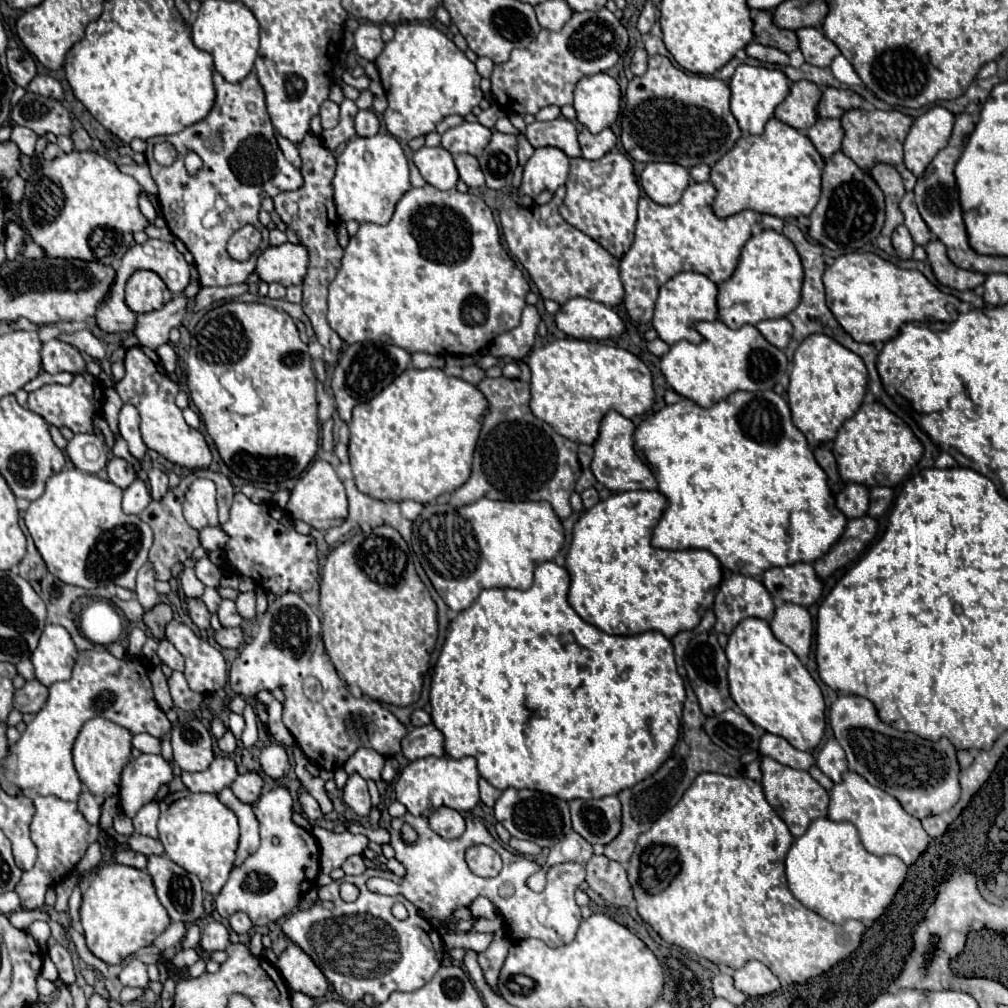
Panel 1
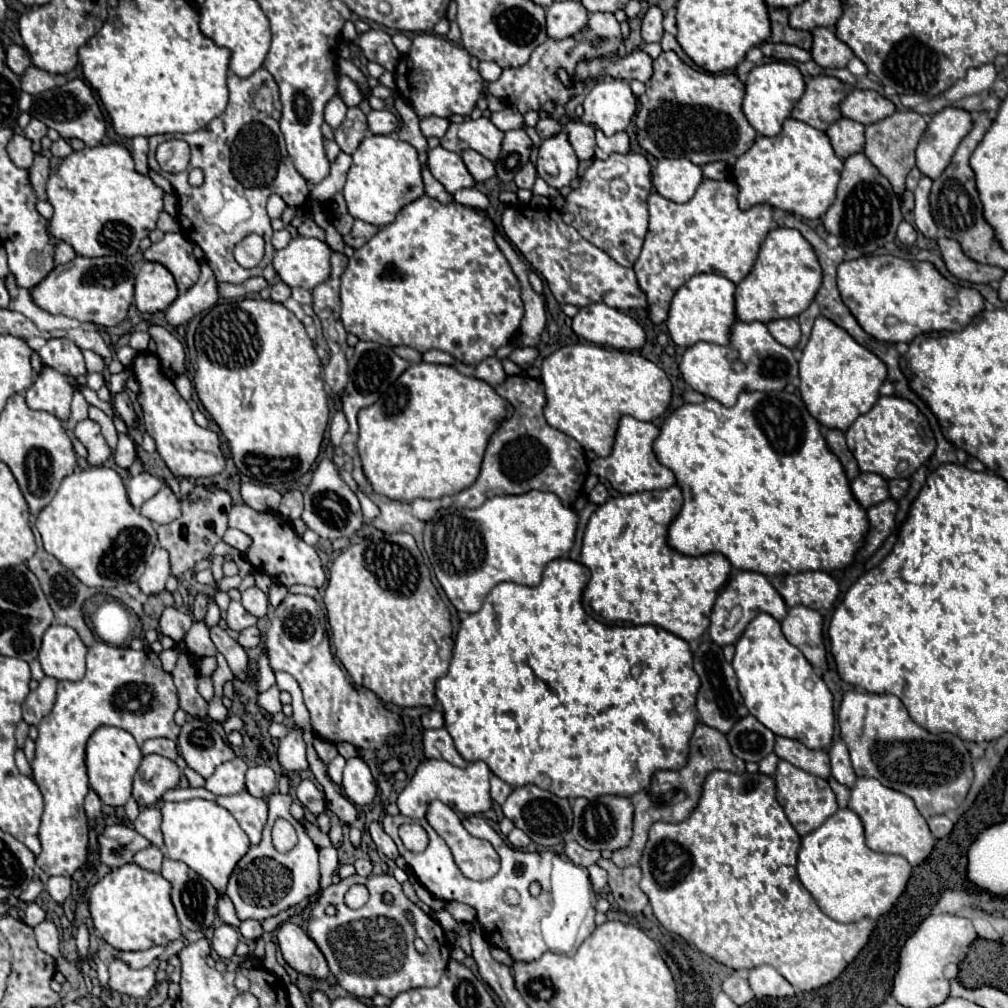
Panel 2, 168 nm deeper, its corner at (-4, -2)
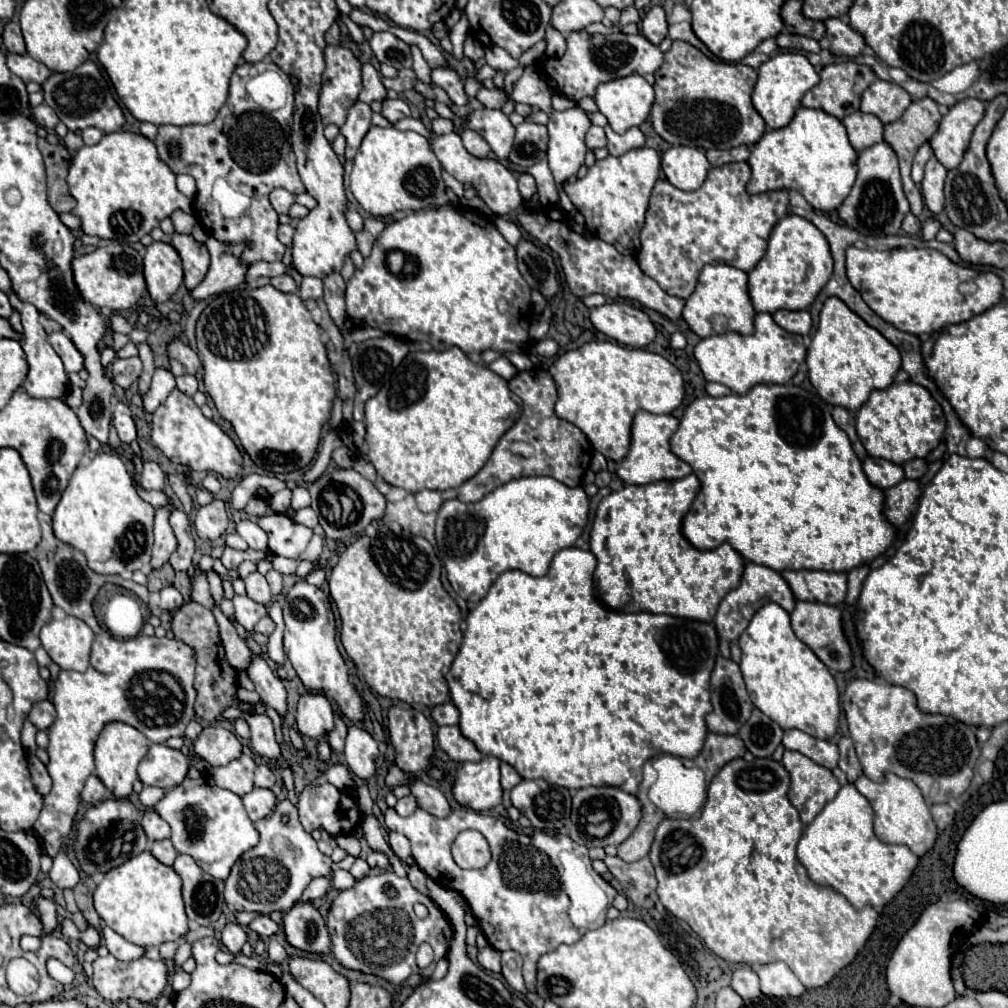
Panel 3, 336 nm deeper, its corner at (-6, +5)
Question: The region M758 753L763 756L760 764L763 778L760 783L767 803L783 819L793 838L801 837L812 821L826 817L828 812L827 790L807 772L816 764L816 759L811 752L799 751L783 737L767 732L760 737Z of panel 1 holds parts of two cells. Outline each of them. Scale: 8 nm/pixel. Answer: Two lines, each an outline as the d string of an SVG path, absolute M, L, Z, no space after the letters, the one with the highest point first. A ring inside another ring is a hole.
M763 732L759 740L758 753L765 757L771 757L775 761L797 770L808 770L816 759L811 752L799 751L792 747L787 740L773 733Z
M765 757L761 759L762 779L760 781L765 799L777 815L783 819L793 838L801 837L809 824L819 817L826 817L829 803L827 790L815 781L807 770L797 770Z

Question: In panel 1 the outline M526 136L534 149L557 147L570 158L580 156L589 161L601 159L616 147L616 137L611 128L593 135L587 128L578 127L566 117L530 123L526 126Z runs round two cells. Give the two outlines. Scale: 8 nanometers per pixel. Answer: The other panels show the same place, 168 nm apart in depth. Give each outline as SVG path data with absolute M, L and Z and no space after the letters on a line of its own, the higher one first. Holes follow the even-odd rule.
M558 117L545 122L535 121L526 126L527 139L534 149L557 147L570 158L580 156L577 133L577 123L566 117Z
M578 127L577 140L580 146L580 157L589 161L601 159L616 147L616 137L611 128L605 128L593 135L587 128Z

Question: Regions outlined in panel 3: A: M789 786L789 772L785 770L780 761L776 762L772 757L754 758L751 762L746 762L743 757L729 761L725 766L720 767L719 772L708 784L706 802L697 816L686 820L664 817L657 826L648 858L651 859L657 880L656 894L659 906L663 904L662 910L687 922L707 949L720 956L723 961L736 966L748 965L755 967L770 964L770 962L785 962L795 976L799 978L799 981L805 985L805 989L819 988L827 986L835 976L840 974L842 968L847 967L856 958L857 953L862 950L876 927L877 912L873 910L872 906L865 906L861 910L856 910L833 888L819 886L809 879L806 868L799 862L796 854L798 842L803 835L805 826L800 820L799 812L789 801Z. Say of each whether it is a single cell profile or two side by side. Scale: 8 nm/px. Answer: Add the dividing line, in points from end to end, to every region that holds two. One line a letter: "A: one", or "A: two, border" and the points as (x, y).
A: one

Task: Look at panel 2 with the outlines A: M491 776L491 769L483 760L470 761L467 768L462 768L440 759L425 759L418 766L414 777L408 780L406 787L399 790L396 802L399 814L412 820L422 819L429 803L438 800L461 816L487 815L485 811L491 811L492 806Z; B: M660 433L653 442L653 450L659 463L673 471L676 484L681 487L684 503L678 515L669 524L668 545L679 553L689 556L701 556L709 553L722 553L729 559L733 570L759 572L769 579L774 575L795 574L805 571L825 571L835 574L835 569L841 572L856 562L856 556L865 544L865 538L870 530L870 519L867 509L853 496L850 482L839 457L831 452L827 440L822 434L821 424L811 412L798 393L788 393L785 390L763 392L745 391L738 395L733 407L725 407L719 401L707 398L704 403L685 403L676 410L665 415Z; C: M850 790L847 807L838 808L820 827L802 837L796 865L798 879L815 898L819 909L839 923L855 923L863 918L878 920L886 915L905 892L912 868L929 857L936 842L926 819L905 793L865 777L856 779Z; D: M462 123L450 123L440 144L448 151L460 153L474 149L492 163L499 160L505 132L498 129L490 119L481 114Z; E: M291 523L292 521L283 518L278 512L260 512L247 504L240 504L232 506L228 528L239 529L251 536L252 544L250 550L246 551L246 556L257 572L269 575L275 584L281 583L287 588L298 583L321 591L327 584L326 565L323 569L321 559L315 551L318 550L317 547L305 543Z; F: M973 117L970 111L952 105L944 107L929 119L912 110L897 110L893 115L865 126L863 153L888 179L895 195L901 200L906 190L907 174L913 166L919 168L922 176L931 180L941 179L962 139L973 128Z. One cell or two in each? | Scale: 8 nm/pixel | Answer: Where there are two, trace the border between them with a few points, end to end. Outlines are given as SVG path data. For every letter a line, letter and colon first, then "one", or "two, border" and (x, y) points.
A: one
B: one
C: two, border (847, 806), (860, 818), (865, 843), (871, 849), (878, 852), (900, 854), (912, 867)
D: one
E: one
F: two, border (929, 119), (926, 129), (915, 148), (916, 165)

